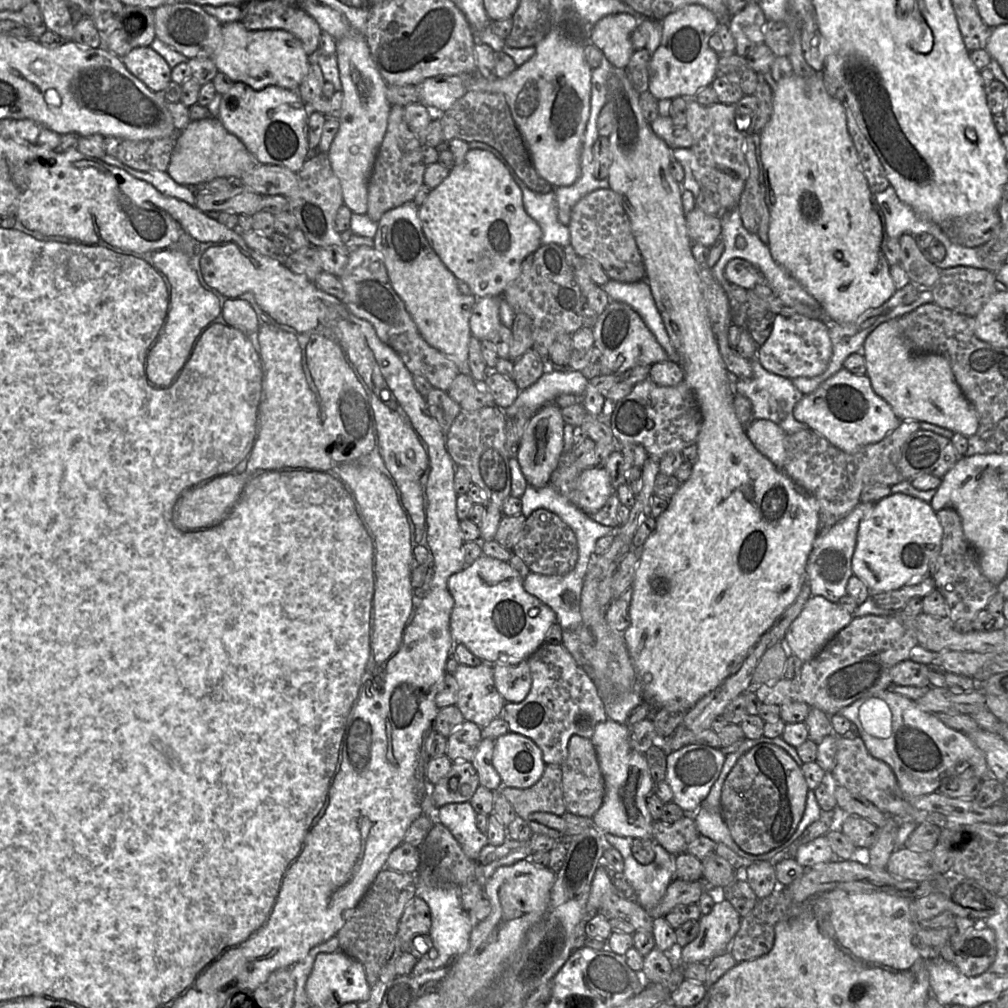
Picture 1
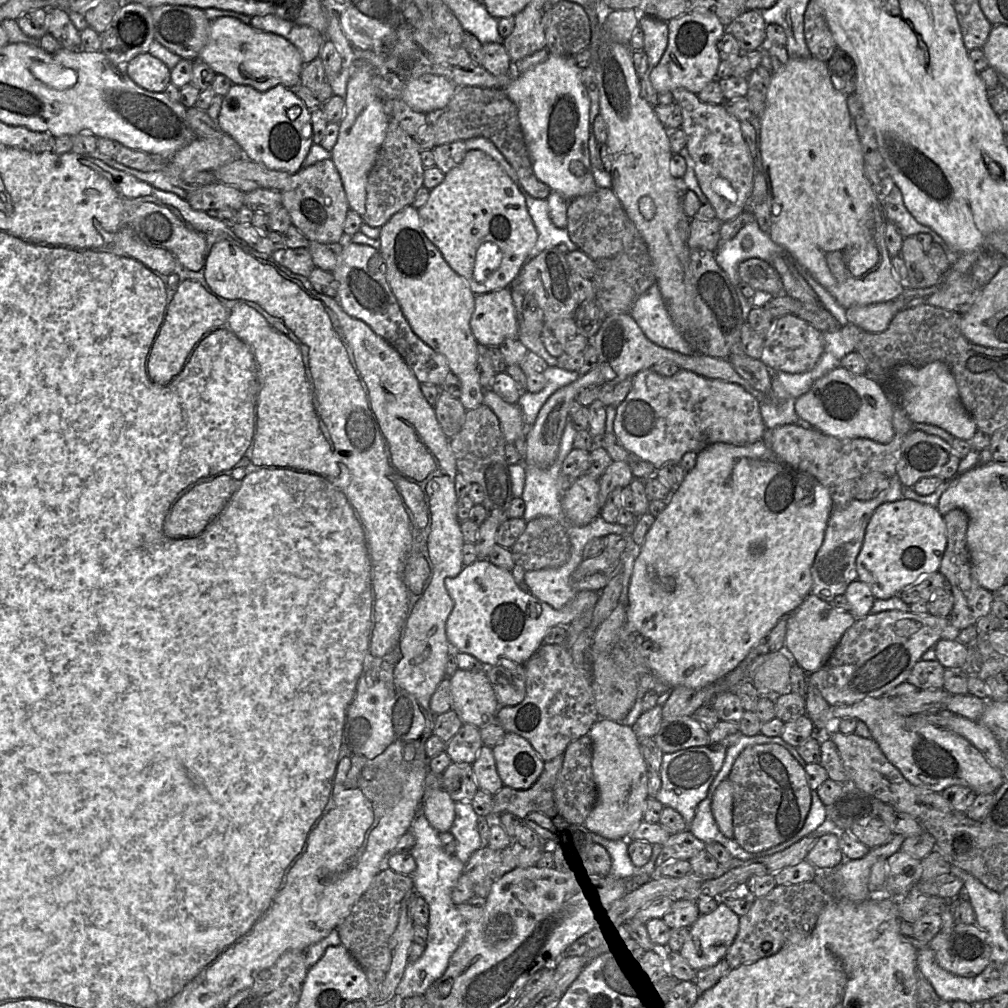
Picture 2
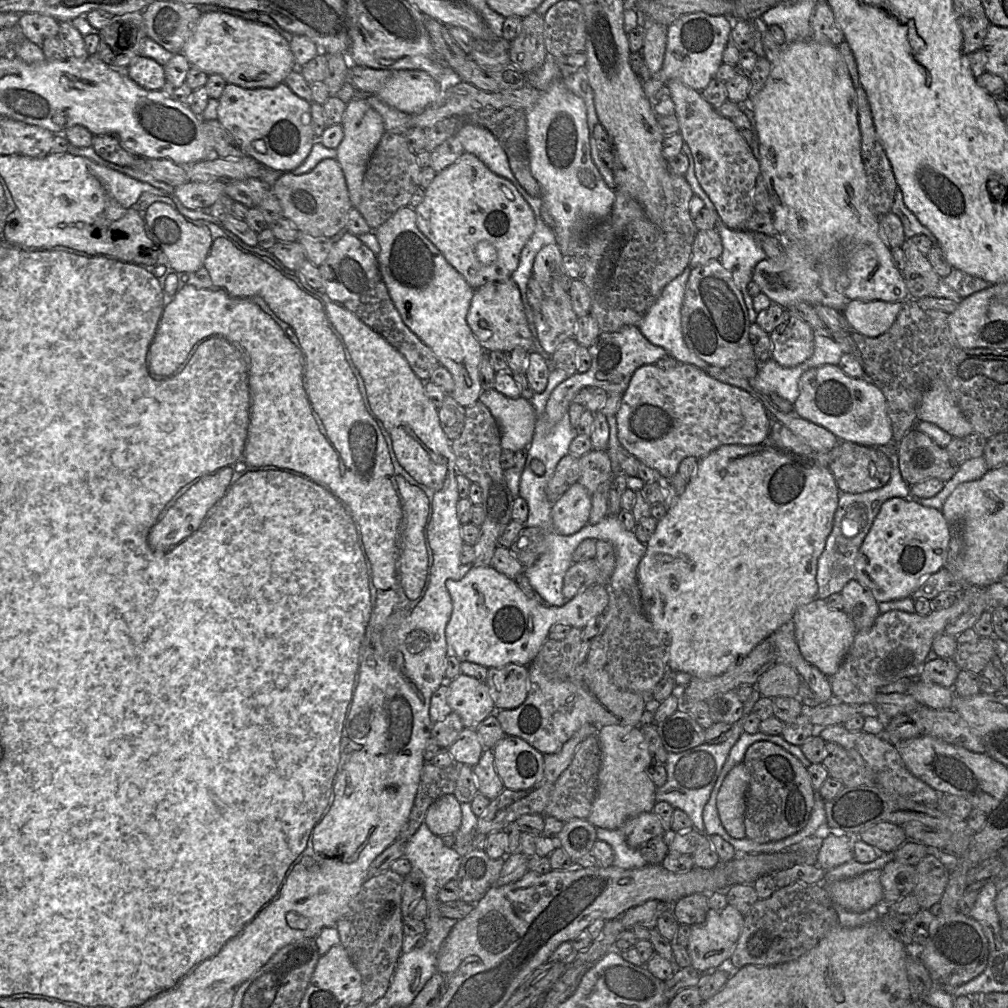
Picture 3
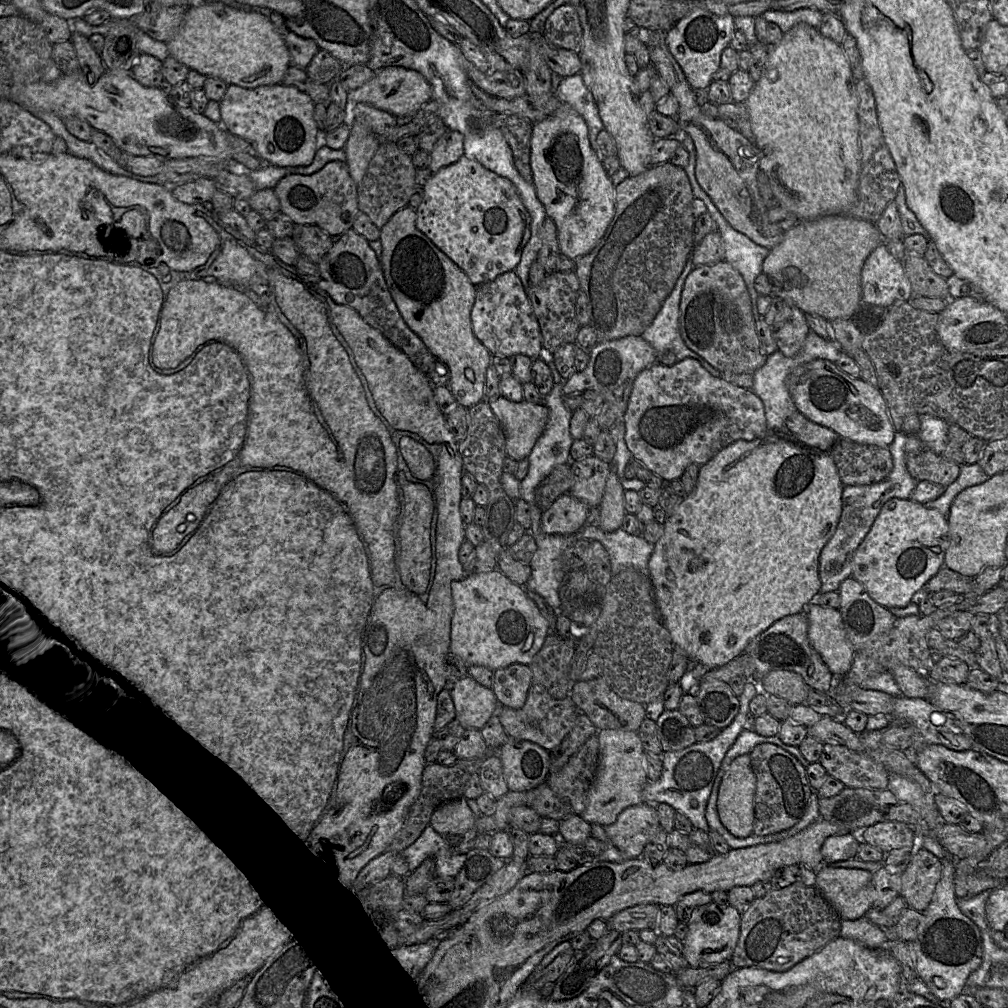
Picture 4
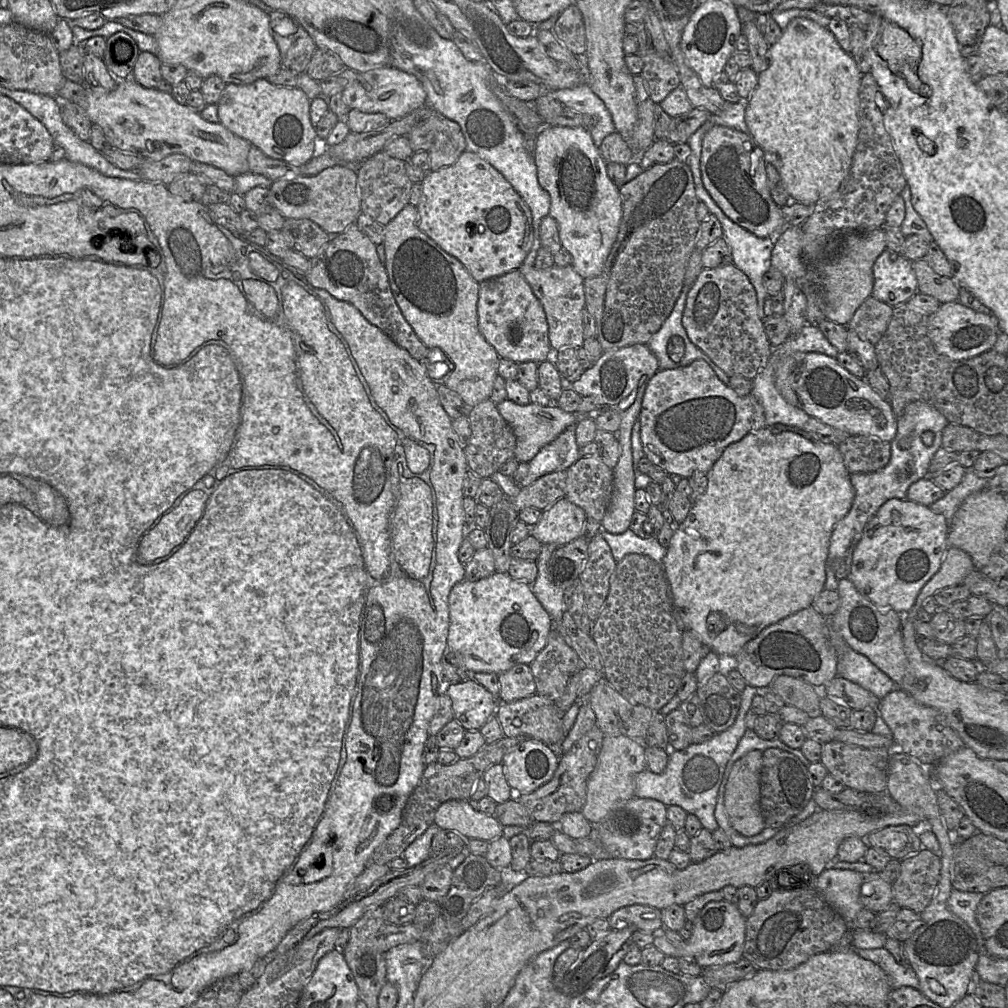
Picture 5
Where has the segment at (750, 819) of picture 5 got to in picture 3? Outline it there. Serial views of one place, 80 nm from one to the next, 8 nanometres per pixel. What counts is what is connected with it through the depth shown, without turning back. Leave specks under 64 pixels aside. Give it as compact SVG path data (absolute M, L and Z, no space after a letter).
M741 762L735 765L724 778L716 798L716 807L722 826L725 831L735 839L743 839L745 834L746 793L749 787L750 774Z

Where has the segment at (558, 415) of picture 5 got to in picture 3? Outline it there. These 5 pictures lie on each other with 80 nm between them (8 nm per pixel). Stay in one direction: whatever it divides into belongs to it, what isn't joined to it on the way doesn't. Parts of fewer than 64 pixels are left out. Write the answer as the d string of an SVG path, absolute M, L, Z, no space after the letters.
M497 390L482 391L479 401L492 413L501 434L502 449L527 449L536 426L535 410L529 400L511 399Z

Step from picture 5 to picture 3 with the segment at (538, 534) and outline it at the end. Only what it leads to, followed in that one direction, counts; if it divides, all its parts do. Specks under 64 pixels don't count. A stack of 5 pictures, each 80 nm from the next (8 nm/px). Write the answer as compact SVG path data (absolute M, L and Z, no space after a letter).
M579 482L574 483L552 506L551 517L556 533L571 535L588 524L592 494Z

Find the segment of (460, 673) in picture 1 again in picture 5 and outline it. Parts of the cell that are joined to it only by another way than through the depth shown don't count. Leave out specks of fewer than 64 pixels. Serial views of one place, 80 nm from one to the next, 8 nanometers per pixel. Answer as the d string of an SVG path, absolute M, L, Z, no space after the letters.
M469 677L460 683L446 684L453 716L466 731L480 730L495 714L498 698Z

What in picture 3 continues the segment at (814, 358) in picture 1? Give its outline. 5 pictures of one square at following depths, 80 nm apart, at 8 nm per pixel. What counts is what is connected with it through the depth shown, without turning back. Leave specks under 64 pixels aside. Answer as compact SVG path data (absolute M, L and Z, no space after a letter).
M785 307L781 323L770 333L771 358L783 367L795 367L814 352L815 330L792 308Z

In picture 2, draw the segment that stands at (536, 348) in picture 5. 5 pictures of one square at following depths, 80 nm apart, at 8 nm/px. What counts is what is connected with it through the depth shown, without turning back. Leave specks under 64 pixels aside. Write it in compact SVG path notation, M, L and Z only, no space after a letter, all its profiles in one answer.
M510 287L475 295L470 328L478 344L499 347L506 339L516 339L519 324Z

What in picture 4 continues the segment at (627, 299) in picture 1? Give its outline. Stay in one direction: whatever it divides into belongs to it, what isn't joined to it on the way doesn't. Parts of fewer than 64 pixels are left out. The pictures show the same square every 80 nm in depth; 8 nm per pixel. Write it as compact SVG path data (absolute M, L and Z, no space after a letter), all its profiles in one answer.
M689 258L672 292L651 325L643 332L642 337L657 351L657 363L659 363L659 355L665 350L673 351L678 361L684 360L690 354L689 358L697 360L710 374L722 378L721 371L716 370L701 356L691 354L693 351L686 346L681 336L679 327L681 297L685 281L694 268Z

